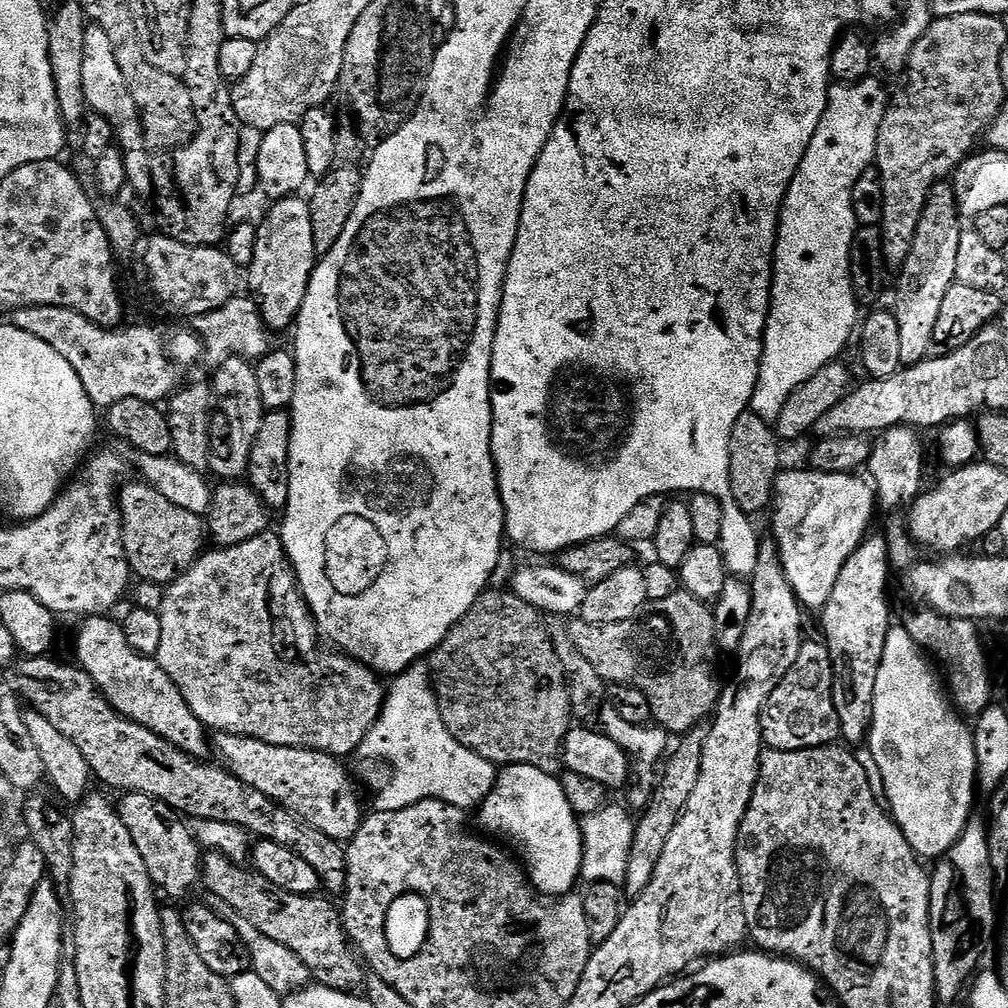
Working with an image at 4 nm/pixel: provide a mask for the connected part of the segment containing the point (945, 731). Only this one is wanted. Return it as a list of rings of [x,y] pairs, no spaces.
[[[889,628],[874,686],[872,730],[866,741],[867,748],[873,752],[874,761],[878,764],[879,783],[884,786],[882,796],[890,809],[890,815],[921,858],[939,858],[947,852],[948,847],[969,827],[968,815],[972,812],[972,799],[978,796],[972,728],[963,724],[965,721],[961,713],[956,711],[945,685],[936,677],[931,663],[933,661],[918,646],[918,642],[910,638],[905,628]]]

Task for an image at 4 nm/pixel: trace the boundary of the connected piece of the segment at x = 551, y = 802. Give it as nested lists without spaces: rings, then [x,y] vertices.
[[[532,762],[501,767],[492,793],[479,805],[478,813],[485,833],[505,836],[520,851],[523,867],[530,870],[531,887],[555,898],[571,893],[576,879],[581,879],[584,833],[576,811],[566,802],[566,794],[562,794],[559,779],[536,767],[540,766]]]

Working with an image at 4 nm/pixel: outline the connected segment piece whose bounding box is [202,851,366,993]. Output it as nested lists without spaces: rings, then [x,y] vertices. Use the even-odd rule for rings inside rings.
[[[209,851],[202,860],[203,887],[208,887],[216,900],[226,902],[239,916],[262,930],[262,934],[294,950],[308,967],[315,983],[346,993],[359,989],[356,987],[365,983],[366,968],[344,932],[341,909],[323,900],[320,894],[303,896],[286,888],[276,888],[259,872],[245,868],[220,852]]]

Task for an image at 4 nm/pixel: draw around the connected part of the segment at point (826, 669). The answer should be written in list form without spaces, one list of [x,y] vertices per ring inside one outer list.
[[[806,642],[800,648],[794,666],[780,677],[760,716],[762,740],[768,748],[798,750],[821,748],[840,736],[840,723],[834,708],[834,682],[828,645],[823,642]]]

